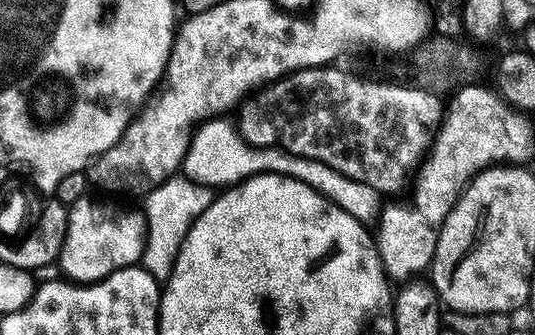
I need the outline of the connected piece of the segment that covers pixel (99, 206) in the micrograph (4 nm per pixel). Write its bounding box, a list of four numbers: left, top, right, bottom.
[56,195,146,283]

